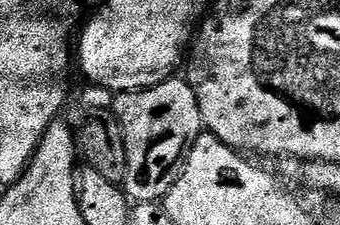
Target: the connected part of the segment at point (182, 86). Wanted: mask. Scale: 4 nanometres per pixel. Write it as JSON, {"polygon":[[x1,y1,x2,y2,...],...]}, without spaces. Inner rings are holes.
{"polygon":[[168,79,148,89,120,93,114,98,113,115,123,129,127,152,127,178,122,188,132,202,162,202,177,183,193,143,204,132,197,95,186,80]]}

